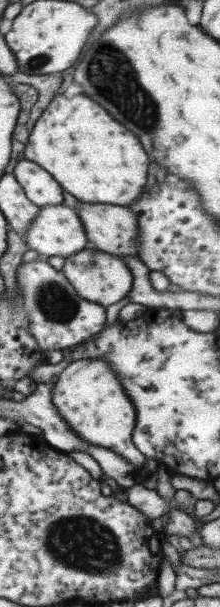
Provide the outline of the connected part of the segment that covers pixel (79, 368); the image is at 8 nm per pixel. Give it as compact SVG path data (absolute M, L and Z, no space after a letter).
M81 358L71 362L57 376L57 382L51 384L51 396L53 404L57 406L57 412L81 440L117 452L133 464L135 473L146 473L146 457L135 447L132 440L137 410L107 360Z

